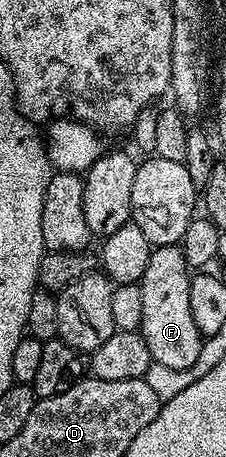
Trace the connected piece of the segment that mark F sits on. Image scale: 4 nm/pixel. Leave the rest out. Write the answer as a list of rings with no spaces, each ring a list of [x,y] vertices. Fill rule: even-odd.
[[[161,245],[153,248],[150,263],[146,263],[146,275],[138,282],[142,291],[142,323],[139,333],[150,347],[155,364],[162,367],[185,369],[198,359],[202,338],[190,315],[190,266],[179,245]]]

